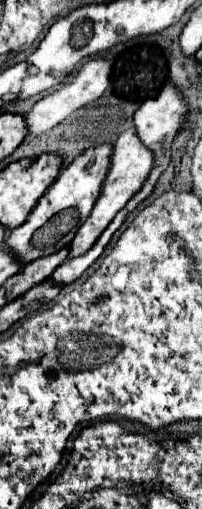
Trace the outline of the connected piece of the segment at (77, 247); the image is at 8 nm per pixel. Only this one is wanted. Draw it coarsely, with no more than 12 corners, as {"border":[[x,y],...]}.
{"border":[[126,129],[112,145],[98,203],[70,243],[84,255],[142,187],[152,153]]}

